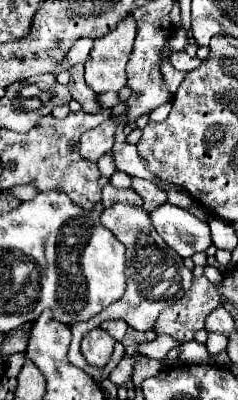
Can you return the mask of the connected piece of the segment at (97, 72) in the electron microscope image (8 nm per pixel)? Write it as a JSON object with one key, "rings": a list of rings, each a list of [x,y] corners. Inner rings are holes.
{"rings":[[[127,16],[117,24],[117,28],[105,34],[101,40],[95,40],[95,46],[85,62],[85,82],[97,94],[99,92],[119,92],[125,82],[125,66],[133,50],[135,40],[135,20]]]}

